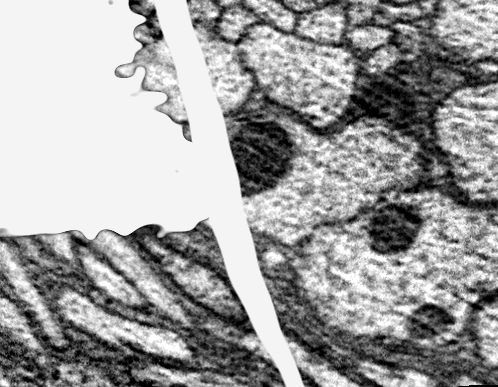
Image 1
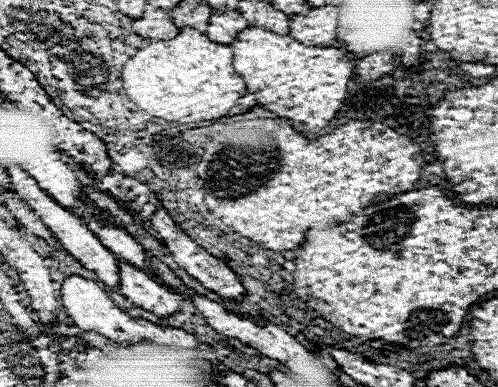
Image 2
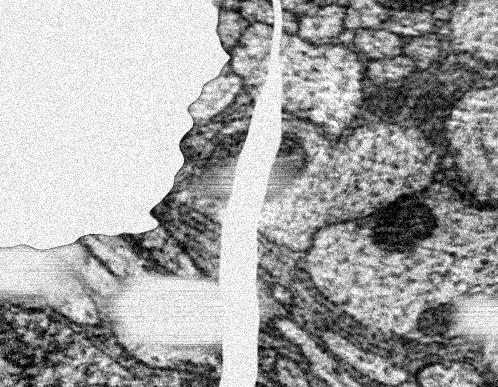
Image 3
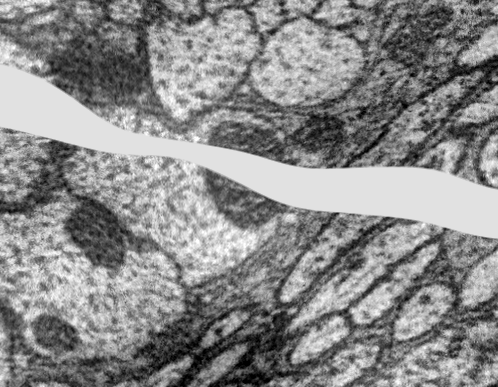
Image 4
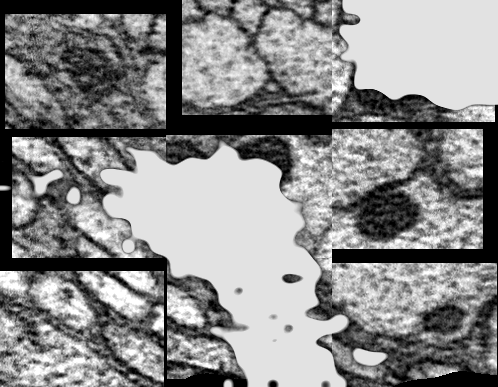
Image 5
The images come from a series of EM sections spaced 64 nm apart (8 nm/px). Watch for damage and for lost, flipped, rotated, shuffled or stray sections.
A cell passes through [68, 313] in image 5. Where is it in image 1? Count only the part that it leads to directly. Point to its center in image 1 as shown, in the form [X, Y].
[78, 311]

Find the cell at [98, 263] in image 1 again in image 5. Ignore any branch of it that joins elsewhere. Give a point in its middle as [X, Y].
[171, 301]

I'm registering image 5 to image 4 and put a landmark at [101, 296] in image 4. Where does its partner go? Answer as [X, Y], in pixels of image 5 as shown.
[392, 281]

